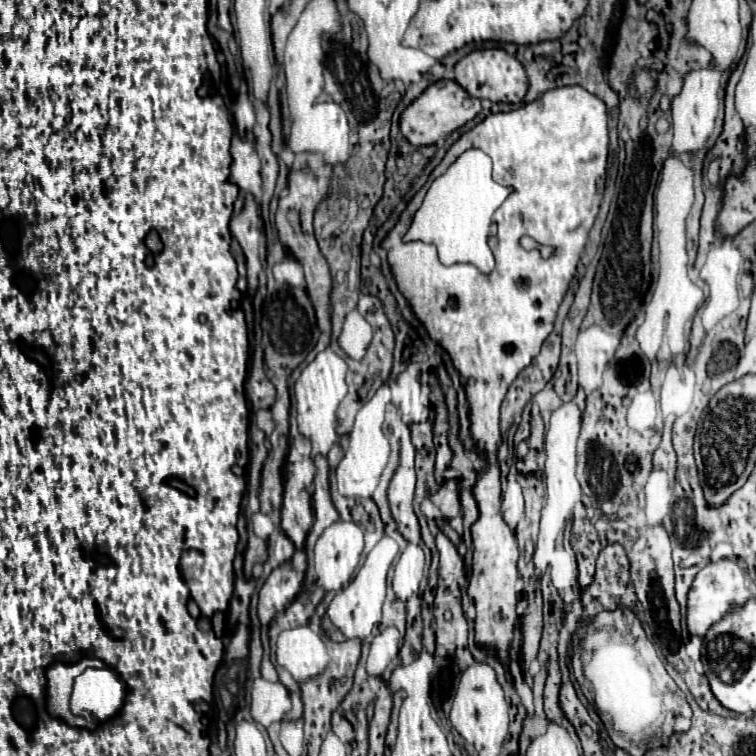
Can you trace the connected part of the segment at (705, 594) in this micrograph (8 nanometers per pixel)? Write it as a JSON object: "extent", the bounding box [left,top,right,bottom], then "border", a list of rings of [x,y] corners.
{"extent":[686,560,752,636],"border":[[[720,560],[720,562],[704,566],[694,576],[694,582],[692,582],[690,592],[688,592],[688,616],[686,616],[686,624],[688,624],[690,634],[704,636],[708,632],[708,628],[714,622],[718,622],[726,614],[726,610],[730,606],[744,604],[750,596],[752,596],[752,592],[746,586],[744,570],[734,560]]]}

